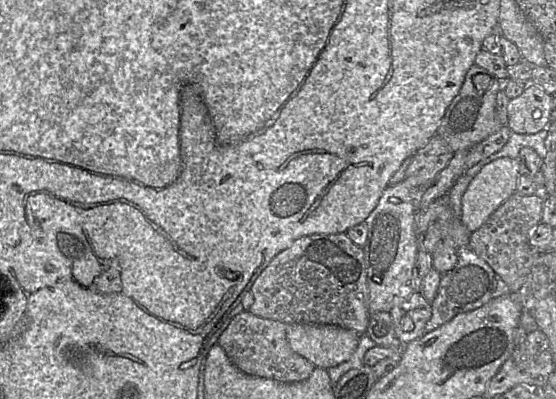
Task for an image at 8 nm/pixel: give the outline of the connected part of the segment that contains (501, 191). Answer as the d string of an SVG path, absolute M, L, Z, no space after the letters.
M498 158L484 165L469 183L461 199L461 221L470 232L476 231L489 216L516 192L520 172L519 159Z

